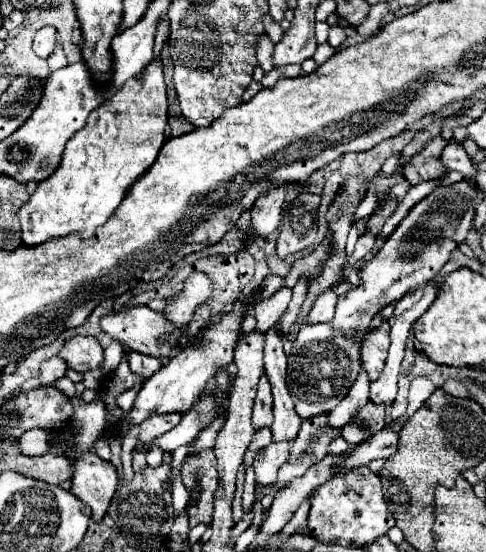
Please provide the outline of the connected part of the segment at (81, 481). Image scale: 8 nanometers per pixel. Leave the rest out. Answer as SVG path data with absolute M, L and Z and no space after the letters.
M86 453L84 457L78 457L74 461L74 477L72 477L72 493L86 503L92 509L92 519L94 521L102 521L102 517L108 511L108 505L114 497L114 491L118 487L118 475L116 469L112 467L112 463L100 459L96 453Z

